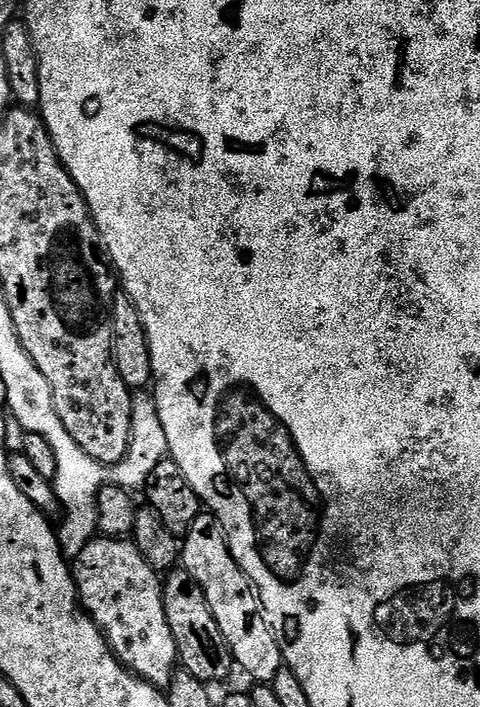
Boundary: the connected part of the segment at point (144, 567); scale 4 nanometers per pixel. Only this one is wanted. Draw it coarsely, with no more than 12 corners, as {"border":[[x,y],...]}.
{"border":[[128,538],[70,564],[79,603],[128,671],[178,668],[161,573]]}

